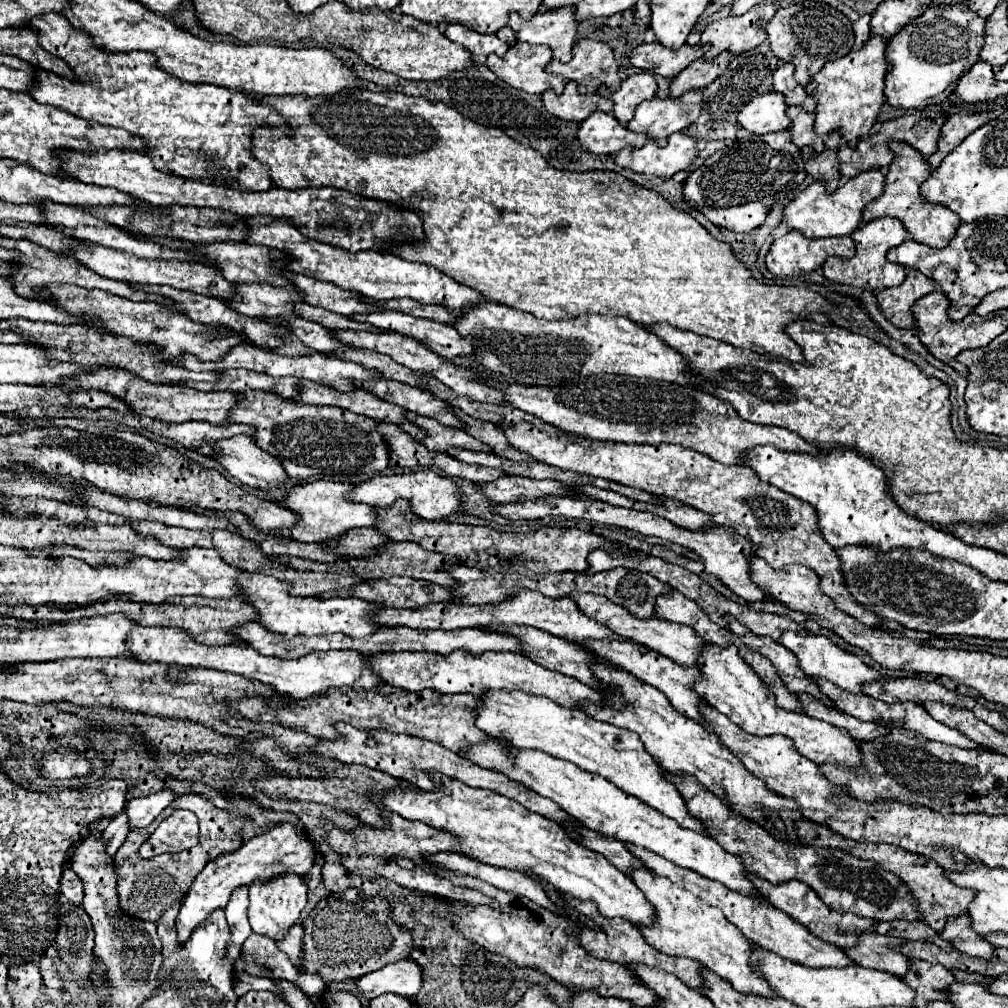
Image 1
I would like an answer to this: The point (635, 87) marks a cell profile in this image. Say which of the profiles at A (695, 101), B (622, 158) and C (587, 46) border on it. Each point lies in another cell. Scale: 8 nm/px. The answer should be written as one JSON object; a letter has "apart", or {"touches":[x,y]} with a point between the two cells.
{"A":{"touches":[637,107]},"B":"apart","C":{"touches":[610,88]}}

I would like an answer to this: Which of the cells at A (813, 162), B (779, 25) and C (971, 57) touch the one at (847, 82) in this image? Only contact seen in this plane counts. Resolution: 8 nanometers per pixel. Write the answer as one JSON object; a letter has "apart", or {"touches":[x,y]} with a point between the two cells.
{"A":{"touches":[834,131]},"B":{"touches":[827,63]},"C":{"touches":[886,72]}}

